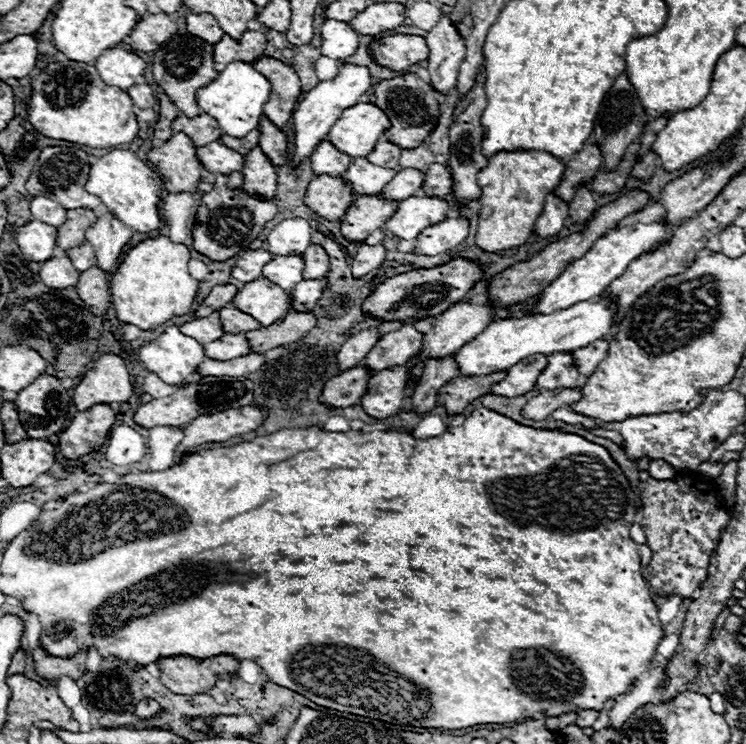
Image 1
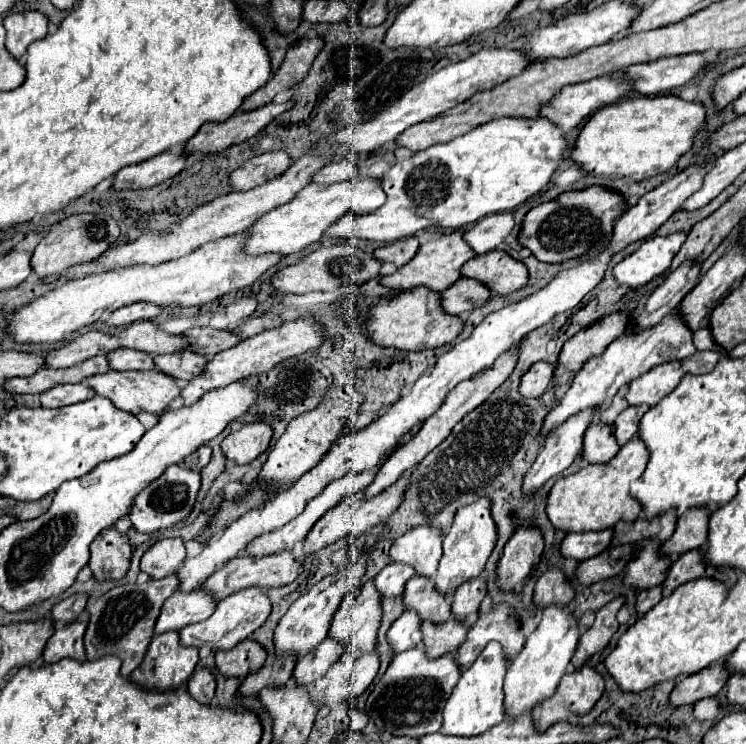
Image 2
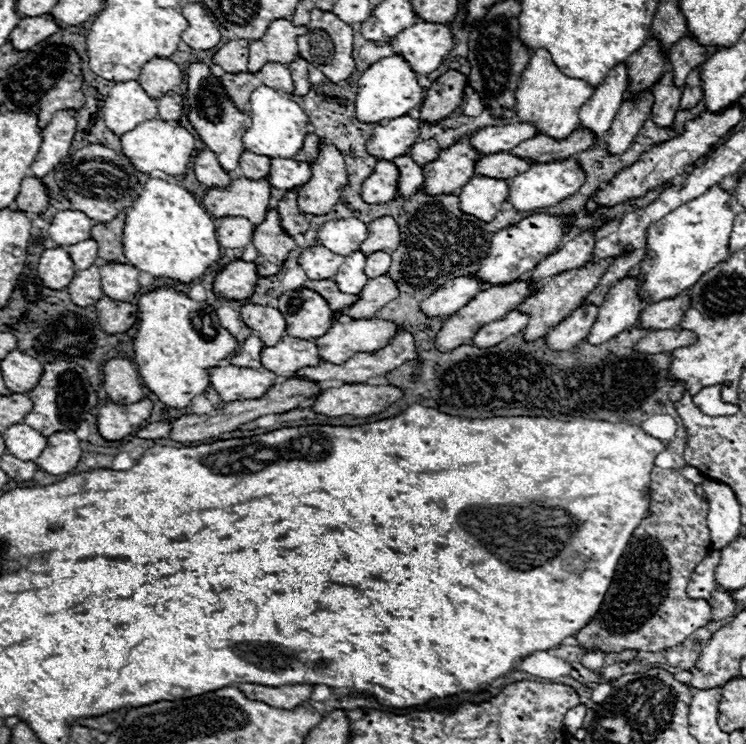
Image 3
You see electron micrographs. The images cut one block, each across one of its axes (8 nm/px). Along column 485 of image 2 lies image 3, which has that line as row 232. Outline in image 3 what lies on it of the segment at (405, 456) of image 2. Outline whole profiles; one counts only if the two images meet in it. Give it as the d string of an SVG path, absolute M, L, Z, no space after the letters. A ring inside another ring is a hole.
M384 216L368 224L368 238L364 240L364 246L360 246L360 252L370 254L372 250L396 250L402 242L400 226L394 218Z

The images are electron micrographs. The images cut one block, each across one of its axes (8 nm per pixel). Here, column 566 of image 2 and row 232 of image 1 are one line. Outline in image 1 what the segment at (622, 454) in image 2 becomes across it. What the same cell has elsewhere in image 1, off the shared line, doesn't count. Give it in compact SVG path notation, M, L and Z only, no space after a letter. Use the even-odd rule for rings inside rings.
M538 150L500 152L492 156L488 166L478 174L482 208L478 212L476 246L484 252L502 252L522 246L530 238L536 218L542 214L546 196L560 184L564 168L564 160Z

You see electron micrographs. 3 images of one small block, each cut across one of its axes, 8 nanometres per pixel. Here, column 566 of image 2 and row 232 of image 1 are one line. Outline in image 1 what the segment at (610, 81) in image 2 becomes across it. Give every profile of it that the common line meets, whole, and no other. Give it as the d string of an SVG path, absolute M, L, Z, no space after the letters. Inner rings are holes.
M104 212L88 228L86 242L94 248L98 258L98 268L110 272L116 268L122 248L130 242L132 230L126 228L112 212Z

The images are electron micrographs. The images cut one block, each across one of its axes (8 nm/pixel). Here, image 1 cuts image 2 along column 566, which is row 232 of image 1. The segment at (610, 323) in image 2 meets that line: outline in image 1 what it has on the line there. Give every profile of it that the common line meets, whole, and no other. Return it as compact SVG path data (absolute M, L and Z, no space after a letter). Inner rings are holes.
M356 196L340 220L340 232L348 242L362 242L374 230L382 228L394 210L396 202L388 202L376 196Z

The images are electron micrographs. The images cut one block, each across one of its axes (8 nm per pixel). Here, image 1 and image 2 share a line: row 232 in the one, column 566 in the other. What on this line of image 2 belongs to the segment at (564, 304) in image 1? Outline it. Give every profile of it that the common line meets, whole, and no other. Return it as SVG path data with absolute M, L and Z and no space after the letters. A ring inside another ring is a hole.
M548 606L542 610L542 620L538 628L526 638L526 644L520 654L510 660L510 668L504 680L506 692L506 714L518 716L522 710L532 708L544 698L550 698L560 682L560 678L568 672L570 658L576 652L576 644L580 638L580 622L574 614L564 606Z

